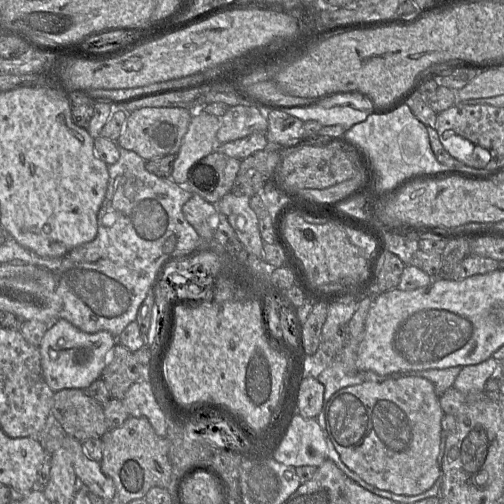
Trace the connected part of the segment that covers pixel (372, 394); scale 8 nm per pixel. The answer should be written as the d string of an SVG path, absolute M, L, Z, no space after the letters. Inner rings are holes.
M425 378L364 382L342 388L331 396L325 405L326 434L342 462L365 482L396 495L416 496L429 490L440 477L438 455L444 414L434 385Z

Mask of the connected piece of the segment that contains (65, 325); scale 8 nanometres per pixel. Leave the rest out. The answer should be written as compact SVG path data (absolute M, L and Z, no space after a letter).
M63 318L53 321L39 346L43 377L53 392L76 388L85 390L101 378L117 338L108 331L85 333Z

